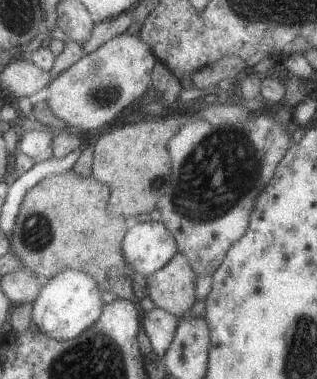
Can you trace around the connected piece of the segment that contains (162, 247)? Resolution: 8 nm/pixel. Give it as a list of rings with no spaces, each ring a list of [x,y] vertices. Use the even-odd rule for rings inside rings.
[[[144,222],[124,234],[121,252],[135,273],[146,276],[162,268],[177,249],[170,232],[160,222]]]

